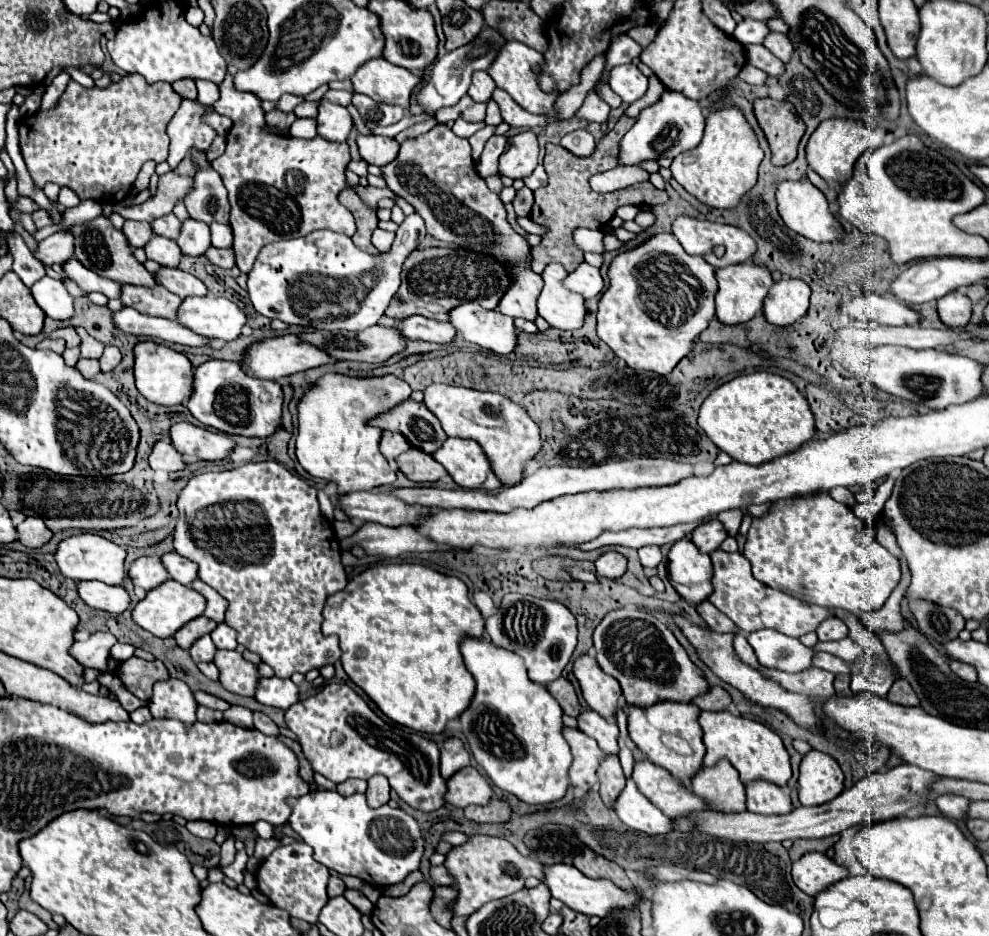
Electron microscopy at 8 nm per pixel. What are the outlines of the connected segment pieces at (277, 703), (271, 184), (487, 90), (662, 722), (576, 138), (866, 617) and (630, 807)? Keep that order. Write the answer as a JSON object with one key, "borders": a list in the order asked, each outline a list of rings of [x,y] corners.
{"borders":[[[[262,678],[256,690],[256,700],[266,706],[274,706],[280,710],[288,710],[298,702],[298,686],[290,678]]],[[[230,72],[218,84],[220,86],[220,100],[214,104],[214,110],[222,116],[228,116],[234,126],[226,136],[226,152],[214,160],[214,170],[222,176],[222,182],[228,190],[230,198],[230,226],[234,234],[234,252],[236,252],[236,266],[240,272],[252,270],[252,262],[262,246],[276,242],[306,236],[318,228],[326,228],[332,232],[340,232],[352,236],[356,232],[355,220],[352,214],[338,202],[338,194],[346,188],[346,164],[350,162],[350,152],[346,142],[330,142],[326,138],[312,138],[300,140],[282,134],[270,134],[266,130],[265,113],[262,112],[261,100],[252,98],[252,94],[238,92],[234,88]]],[[[480,70],[480,72],[472,74],[472,84],[468,88],[468,96],[474,102],[488,102],[492,92],[494,92],[494,88],[496,88],[494,80],[484,70]]],[[[662,700],[652,706],[628,706],[622,702],[622,708],[628,716],[628,734],[634,744],[646,754],[646,758],[662,768],[666,768],[674,778],[688,784],[690,778],[702,768],[702,758],[706,746],[702,744],[702,728],[698,724],[700,708],[692,702],[672,702]]],[[[574,130],[562,138],[560,146],[564,146],[568,152],[572,152],[578,158],[588,158],[596,150],[596,140],[588,130]]],[[[899,559],[899,562],[902,573],[900,582],[894,588],[888,602],[884,604],[884,610],[878,610],[874,614],[864,614],[864,612],[856,614],[872,634],[878,634],[878,632],[902,632],[906,628],[906,620],[904,620],[902,612],[900,612],[900,602],[902,602],[902,598],[906,594],[906,588],[910,584],[910,570],[905,559]]],[[[628,780],[626,782],[626,788],[622,790],[620,798],[616,800],[616,806],[614,806],[618,818],[638,830],[638,832],[644,832],[648,836],[656,836],[656,834],[668,834],[674,830],[674,822],[668,820],[668,816],[664,816],[660,812],[658,806],[654,806],[636,786],[634,780]]]]}

